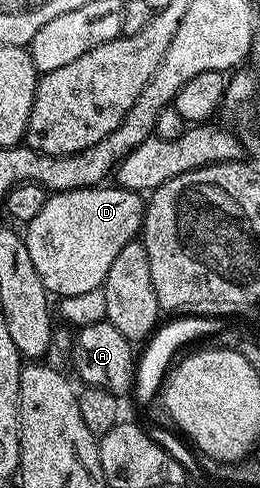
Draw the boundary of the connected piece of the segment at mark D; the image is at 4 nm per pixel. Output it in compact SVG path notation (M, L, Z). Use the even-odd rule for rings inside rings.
M96 186L94 188L78 188L68 192L56 192L48 195L41 214L33 218L25 226L23 241L29 250L29 258L37 274L41 274L41 282L45 290L55 298L89 294L89 290L102 288L105 274L109 274L109 266L117 259L117 254L140 235L145 219L145 200L140 193L118 186Z

